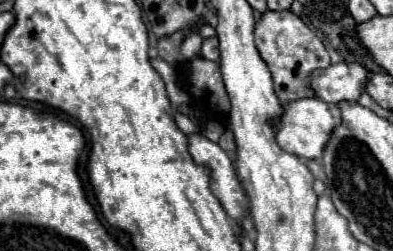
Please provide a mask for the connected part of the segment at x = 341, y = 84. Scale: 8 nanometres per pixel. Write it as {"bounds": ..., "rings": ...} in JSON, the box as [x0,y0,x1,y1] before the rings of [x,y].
{"bounds":[311,63,369,103],"rings":[[[337,63],[311,73],[311,87],[327,103],[355,103],[369,83],[369,69],[359,63]]]}

